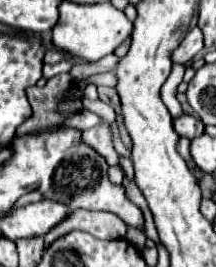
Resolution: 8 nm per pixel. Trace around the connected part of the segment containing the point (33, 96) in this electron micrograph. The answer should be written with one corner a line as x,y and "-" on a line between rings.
57,74
53,76
51,80
47,80
47,84
43,88
39,86
29,86
27,92
27,98
31,102
31,108
33,108
33,116
29,120
25,120
19,128
17,128
17,134
23,136
23,134
29,134
31,130
37,130
37,128
47,128
47,126
53,126
53,124
59,124
61,120
65,120
67,116
71,114
57,114
55,112
55,106
57,106
57,98
67,92
71,88
71,78
69,74

